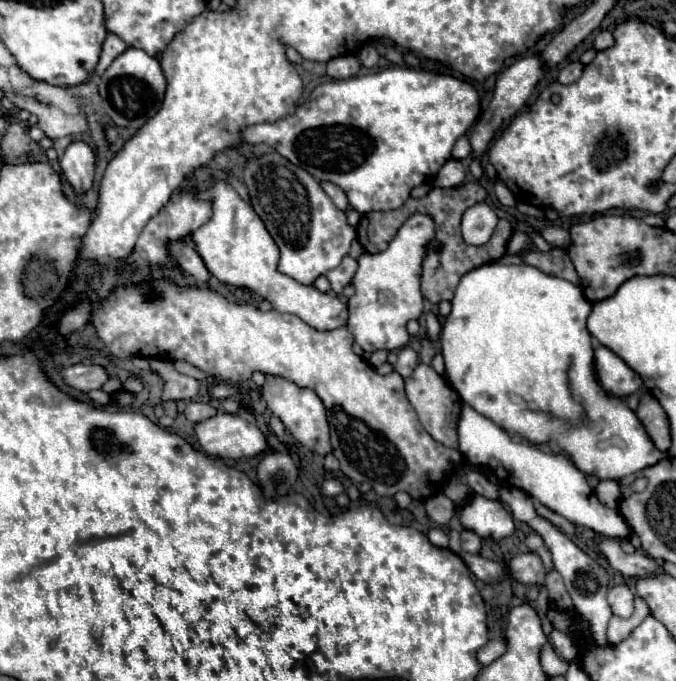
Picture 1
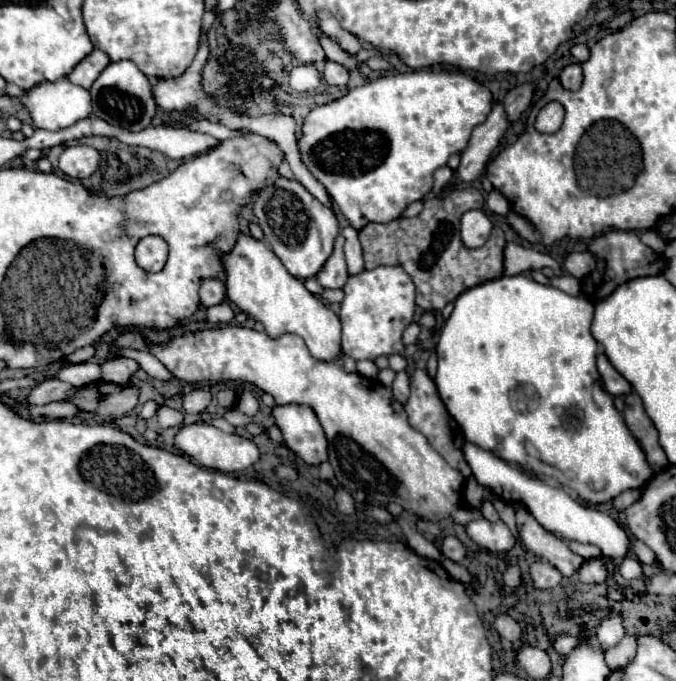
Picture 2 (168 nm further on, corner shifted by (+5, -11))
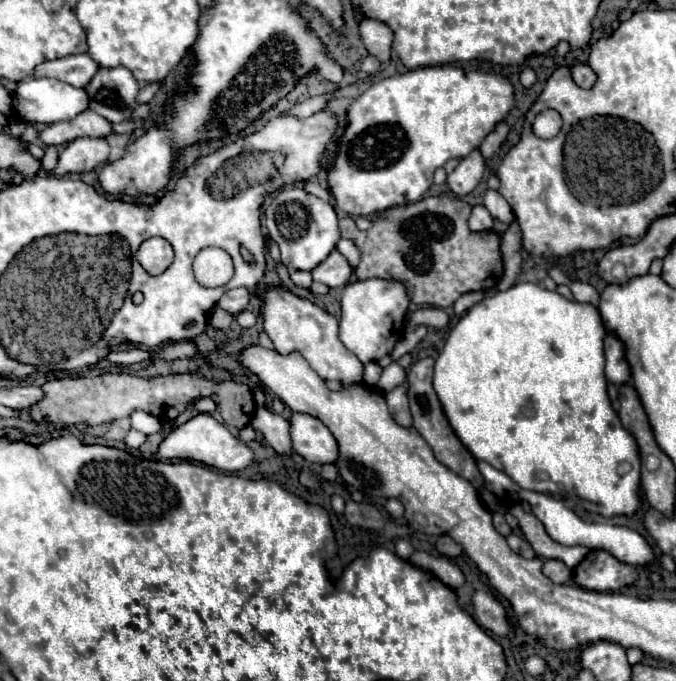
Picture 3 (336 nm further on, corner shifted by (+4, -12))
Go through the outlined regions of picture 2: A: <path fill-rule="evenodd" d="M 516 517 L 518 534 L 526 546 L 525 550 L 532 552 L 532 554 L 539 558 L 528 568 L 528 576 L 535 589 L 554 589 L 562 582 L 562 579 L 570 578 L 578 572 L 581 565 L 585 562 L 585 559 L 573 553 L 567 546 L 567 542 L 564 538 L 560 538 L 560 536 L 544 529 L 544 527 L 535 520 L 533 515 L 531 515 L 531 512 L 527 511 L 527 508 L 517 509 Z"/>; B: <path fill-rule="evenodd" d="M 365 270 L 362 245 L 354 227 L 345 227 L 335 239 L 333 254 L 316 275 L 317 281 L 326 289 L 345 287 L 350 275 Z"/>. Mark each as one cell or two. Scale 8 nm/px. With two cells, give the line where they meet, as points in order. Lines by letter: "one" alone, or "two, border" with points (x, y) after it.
A: two, border (539, 559), (546, 560), (564, 577)
B: two, border (341, 233), (344, 239), (343, 255), (347, 271), (350, 274)

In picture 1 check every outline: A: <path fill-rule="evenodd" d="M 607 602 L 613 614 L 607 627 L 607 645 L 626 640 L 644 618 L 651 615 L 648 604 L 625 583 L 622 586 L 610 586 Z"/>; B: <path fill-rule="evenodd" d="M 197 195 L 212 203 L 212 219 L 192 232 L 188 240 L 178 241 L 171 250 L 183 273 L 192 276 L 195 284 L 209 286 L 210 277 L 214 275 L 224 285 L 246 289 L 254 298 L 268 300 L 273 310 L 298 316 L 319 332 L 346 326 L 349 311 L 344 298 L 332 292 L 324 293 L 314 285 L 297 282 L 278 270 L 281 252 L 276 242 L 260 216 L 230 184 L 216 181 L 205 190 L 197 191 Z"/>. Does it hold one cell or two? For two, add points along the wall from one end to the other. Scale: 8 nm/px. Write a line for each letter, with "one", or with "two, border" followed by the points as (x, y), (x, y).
A: two, border (636, 596), (634, 598), (633, 611), (627, 617), (613, 615)
B: two, border (189, 239), (200, 257), (211, 274)

